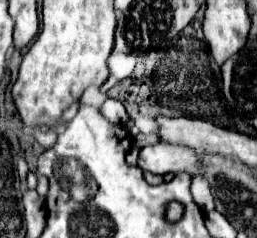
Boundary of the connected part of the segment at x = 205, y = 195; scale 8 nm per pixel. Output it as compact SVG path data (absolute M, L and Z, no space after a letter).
M192 178L192 198L194 202L204 210L204 212L212 212L214 210L214 194L212 194L212 186L204 180L204 178Z

